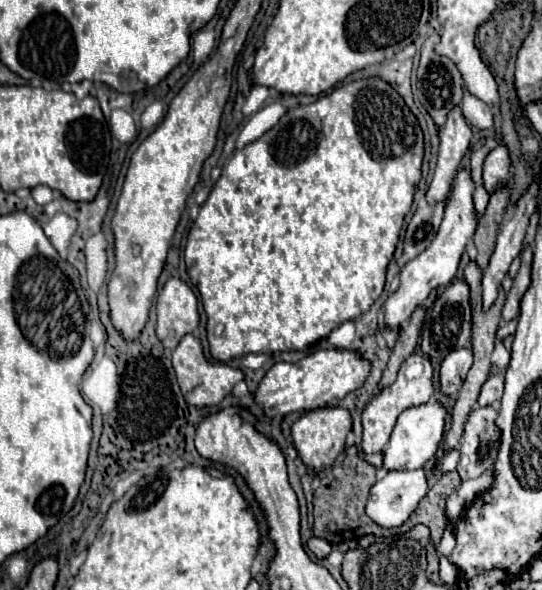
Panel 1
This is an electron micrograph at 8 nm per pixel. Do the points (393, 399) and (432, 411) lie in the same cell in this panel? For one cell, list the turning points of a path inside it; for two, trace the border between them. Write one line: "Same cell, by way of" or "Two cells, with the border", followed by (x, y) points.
Two cells, with the border (382, 453), (387, 442), (389, 442), (399, 414), (406, 409), (422, 406), (428, 401), (433, 400)

